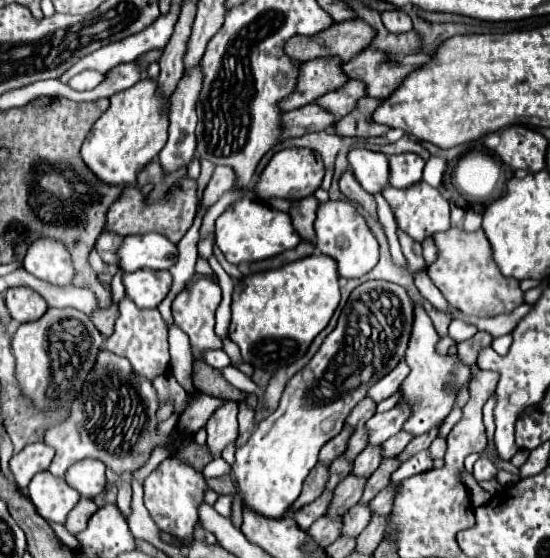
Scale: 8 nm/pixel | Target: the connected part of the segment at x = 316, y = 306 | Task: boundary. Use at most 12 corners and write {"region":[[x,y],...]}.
{"region":[[310,254],[232,292],[228,338],[270,374],[300,360],[340,302]]}

